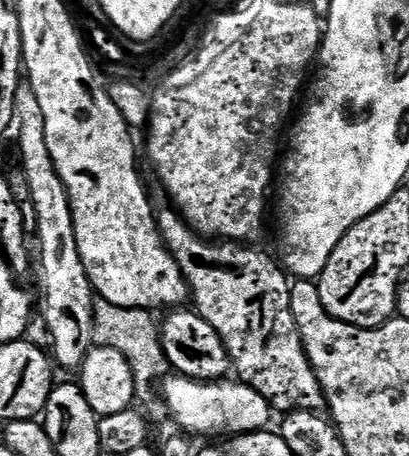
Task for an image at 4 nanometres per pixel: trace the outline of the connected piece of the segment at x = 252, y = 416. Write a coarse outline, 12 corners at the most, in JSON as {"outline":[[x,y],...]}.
{"outline":[[170,375],[177,427],[206,439],[267,428],[271,405],[238,379]]}

